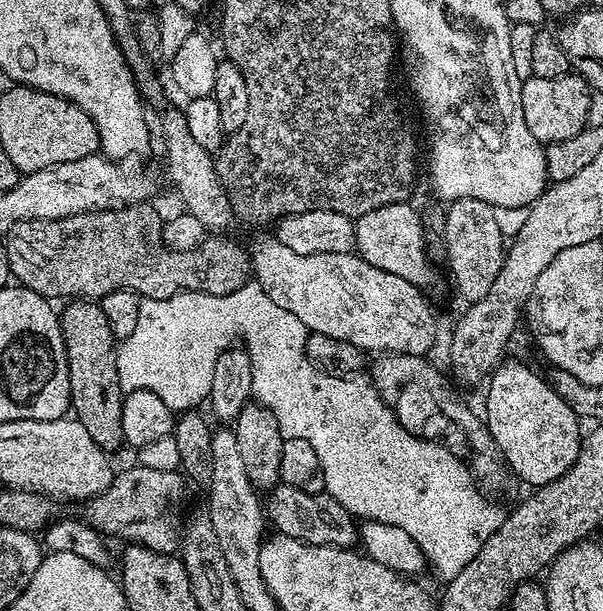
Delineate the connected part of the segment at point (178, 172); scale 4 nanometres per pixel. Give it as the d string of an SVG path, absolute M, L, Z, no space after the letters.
M169 109L161 117L161 133L165 143L165 157L169 177L183 203L182 208L198 219L211 233L225 233L237 221L226 190L218 179L214 156L200 146L188 130L187 119L180 109Z

